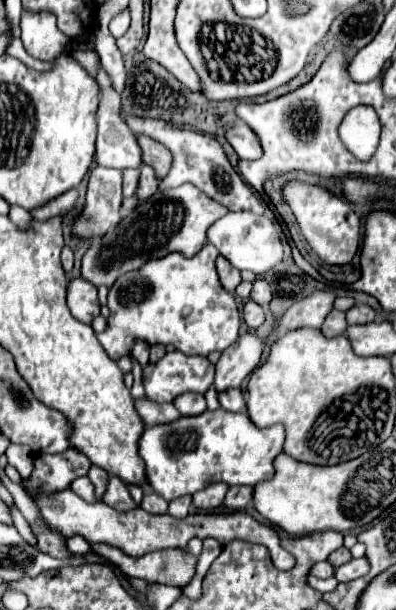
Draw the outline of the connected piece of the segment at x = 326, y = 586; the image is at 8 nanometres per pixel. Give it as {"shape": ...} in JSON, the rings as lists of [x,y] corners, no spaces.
{"shape":[[[309,576],[309,586],[313,586],[315,590],[319,590],[319,592],[333,592],[335,588],[337,588],[337,580],[335,578],[329,578],[329,580],[319,580],[319,578],[315,578],[315,576]]]}

